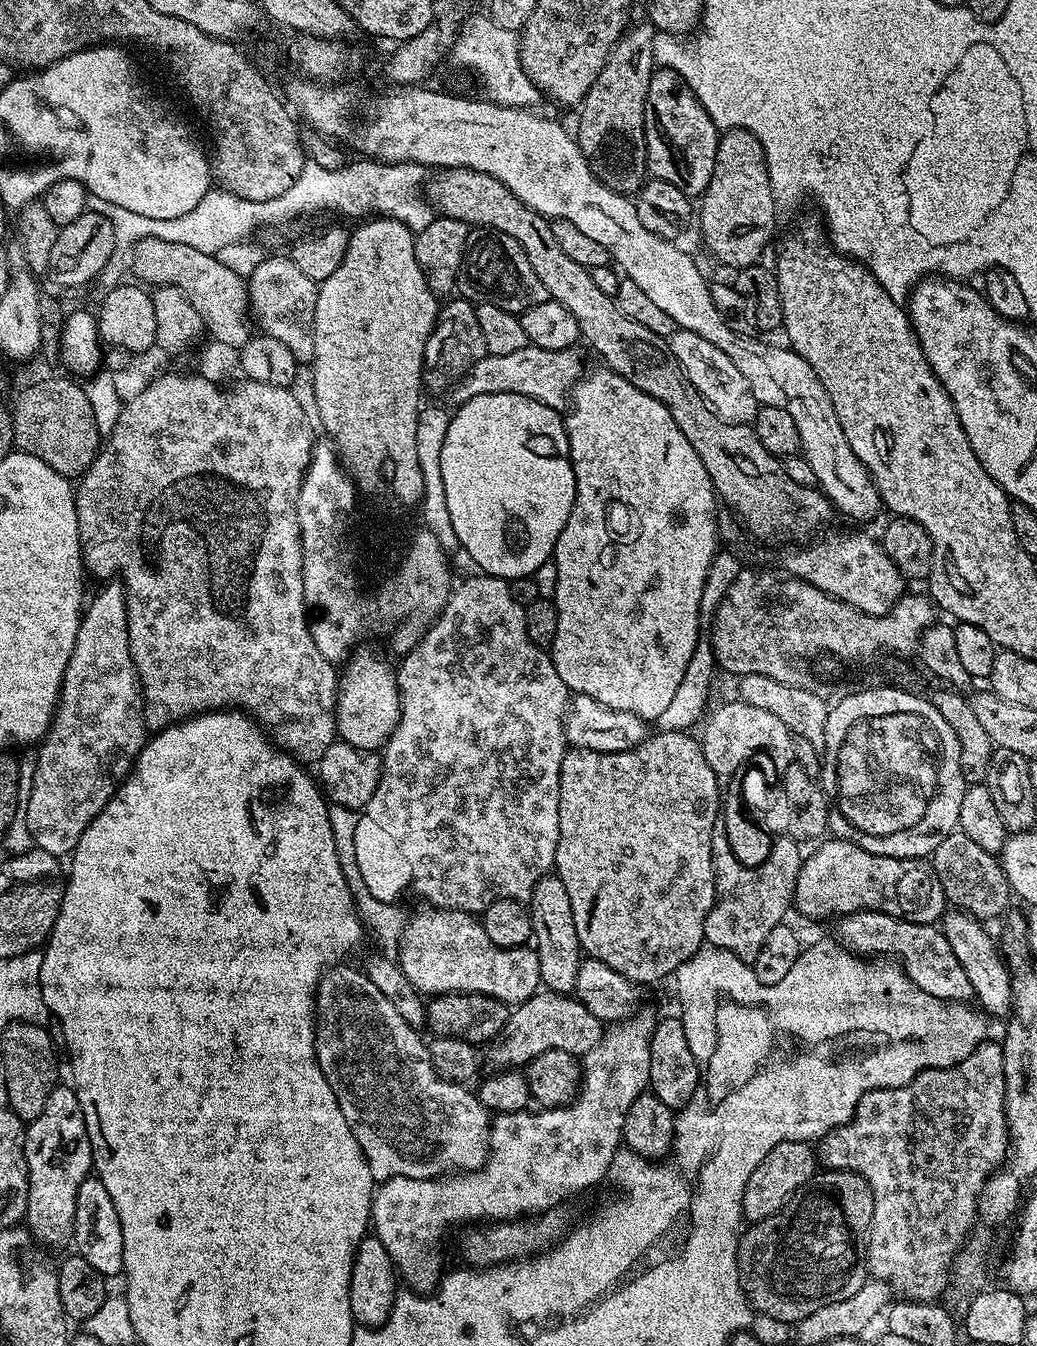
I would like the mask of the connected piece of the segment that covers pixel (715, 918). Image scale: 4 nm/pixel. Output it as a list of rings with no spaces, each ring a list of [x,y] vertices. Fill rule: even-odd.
[[[724,834],[717,835],[712,841],[712,867],[716,870],[716,881],[726,882],[727,892],[736,893],[736,897],[730,901],[717,899],[713,904],[711,912],[704,919],[704,939],[709,945],[730,949],[734,955],[745,962],[755,961],[756,955],[759,954],[756,945],[764,944],[761,937],[765,937],[766,932],[774,930],[774,926],[779,924],[777,917],[789,915],[790,909],[786,907],[785,901],[794,900],[794,897],[789,894],[789,887],[796,884],[786,878],[785,872],[771,873],[772,888],[764,892],[763,879],[753,878],[736,865],[736,857],[731,852]],[[731,936],[747,940],[747,944],[732,945]]]

